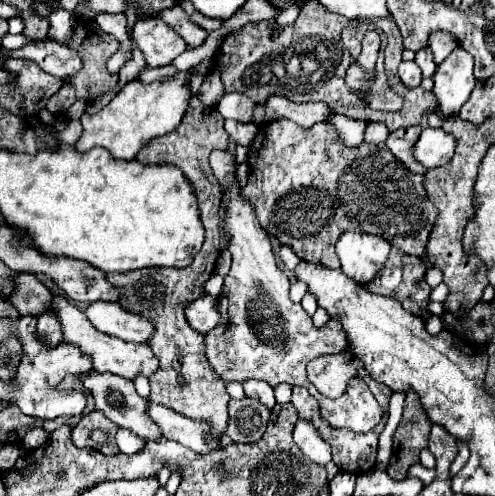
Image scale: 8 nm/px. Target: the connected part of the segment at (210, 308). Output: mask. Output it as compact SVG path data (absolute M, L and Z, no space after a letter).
M202 296L202 298L194 300L192 304L188 304L188 308L184 312L186 312L188 324L200 334L210 332L220 320L216 298L212 298L212 296Z

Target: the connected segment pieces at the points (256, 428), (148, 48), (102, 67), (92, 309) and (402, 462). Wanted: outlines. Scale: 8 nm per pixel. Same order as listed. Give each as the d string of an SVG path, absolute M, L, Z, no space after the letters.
M244 397L230 400L230 438L232 442L256 442L266 432L270 410L258 400Z
M160 18L138 20L130 38L142 50L148 66L168 66L176 56L188 50L188 44L184 44L176 30Z
M78 20L76 34L68 46L76 48L84 62L84 68L76 76L66 80L76 86L78 98L86 98L88 102L92 102L102 92L116 86L118 76L106 70L106 60L120 48L116 38L100 32L94 22L86 20L84 24L82 20Z
M94 302L88 306L86 316L96 330L126 342L146 344L154 332L154 324L150 320L128 312L120 302Z
M416 392L406 394L406 406L402 420L394 434L394 452L386 468L392 480L404 480L408 468L420 460L420 450L428 446L432 422L428 420Z

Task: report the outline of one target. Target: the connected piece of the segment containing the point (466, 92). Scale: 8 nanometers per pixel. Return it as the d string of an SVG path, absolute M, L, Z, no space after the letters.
M458 46L436 70L434 74L434 96L438 100L438 110L444 116L458 114L462 104L468 100L474 88L474 60L468 52Z

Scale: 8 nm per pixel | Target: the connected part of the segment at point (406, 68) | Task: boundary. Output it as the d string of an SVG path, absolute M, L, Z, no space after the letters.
M402 62L398 74L400 74L400 80L404 82L404 86L414 88L414 86L420 86L420 82L422 82L422 72L416 62Z

